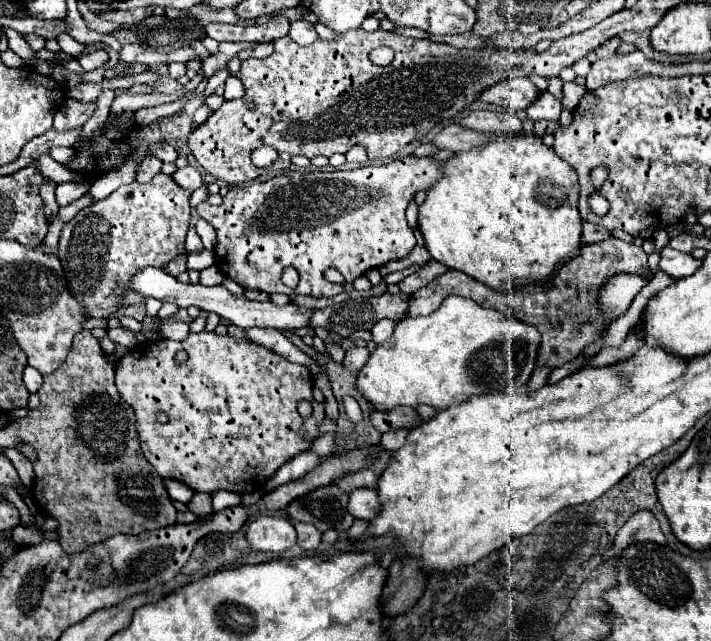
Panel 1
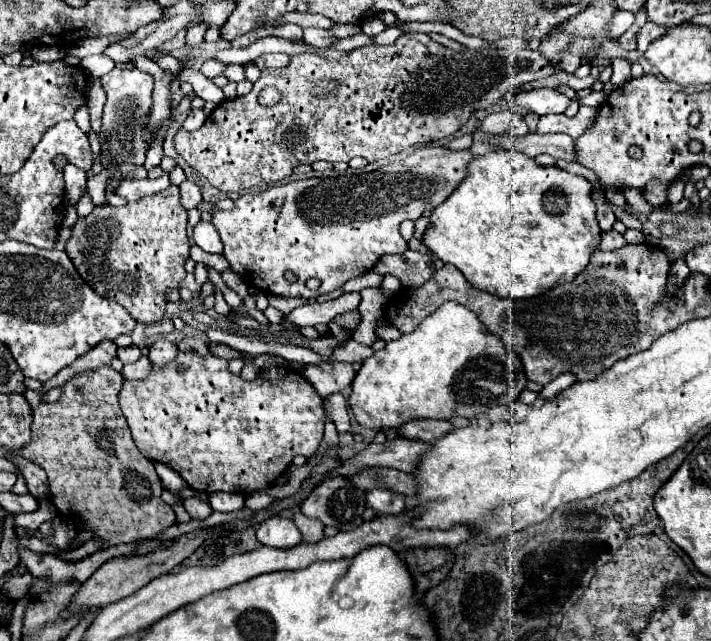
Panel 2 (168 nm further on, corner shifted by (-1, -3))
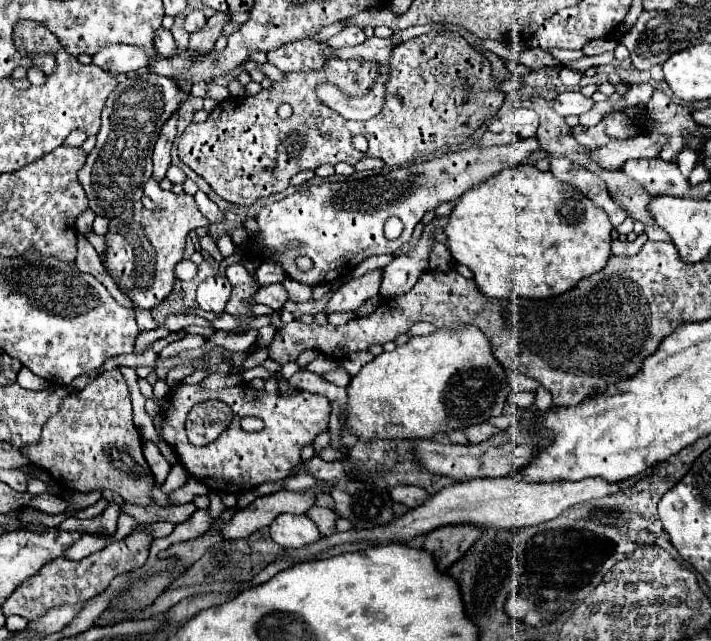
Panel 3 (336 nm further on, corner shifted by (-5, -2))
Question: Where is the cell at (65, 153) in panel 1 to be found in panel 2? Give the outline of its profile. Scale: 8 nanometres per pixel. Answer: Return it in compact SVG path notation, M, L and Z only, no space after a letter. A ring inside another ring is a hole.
M68 163L64 167L64 181L66 181L66 191L70 195L72 205L76 205L78 199L80 199L80 195L86 189L86 171L80 169L80 167L76 167L76 165L72 165L72 163Z

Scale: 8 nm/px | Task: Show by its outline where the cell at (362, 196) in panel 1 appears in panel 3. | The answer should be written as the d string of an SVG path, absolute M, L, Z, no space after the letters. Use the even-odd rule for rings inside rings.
M538 136L514 140L508 146L492 148L470 148L448 152L432 160L414 162L412 166L398 168L394 172L376 174L362 180L342 180L342 182L322 182L316 186L302 188L292 196L268 204L260 210L256 218L260 226L260 240L256 240L256 258L262 258L266 248L276 248L284 272L302 284L316 286L348 276L364 258L372 254L394 254L412 236L414 226L422 220L424 212L438 208L442 202L456 202L466 190L478 186L490 176L504 168L522 164L540 148ZM396 216L404 222L404 230L396 240L384 236L384 222ZM300 240L300 248L290 248L288 244ZM308 256L312 260L312 270L302 272L296 266L296 258Z

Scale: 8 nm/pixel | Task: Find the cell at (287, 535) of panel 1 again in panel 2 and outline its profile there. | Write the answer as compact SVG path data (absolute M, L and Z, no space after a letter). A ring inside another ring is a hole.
M274 515L264 523L260 523L256 537L262 545L276 547L276 549L290 549L302 541L302 535L292 523L292 519L286 519L280 515Z

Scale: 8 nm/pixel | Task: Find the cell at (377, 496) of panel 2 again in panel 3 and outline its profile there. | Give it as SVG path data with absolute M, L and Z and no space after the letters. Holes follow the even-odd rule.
M396 486L396 488L392 488L390 494L396 502L406 504L408 508L418 508L430 498L430 494L420 486Z

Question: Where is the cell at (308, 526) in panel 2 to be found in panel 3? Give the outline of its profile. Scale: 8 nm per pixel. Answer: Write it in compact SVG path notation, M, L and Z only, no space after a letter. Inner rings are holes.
M314 506L312 510L306 512L308 518L312 518L316 522L316 526L320 528L320 534L322 536L332 536L336 532L336 514L332 514L330 508L320 508L320 506Z

